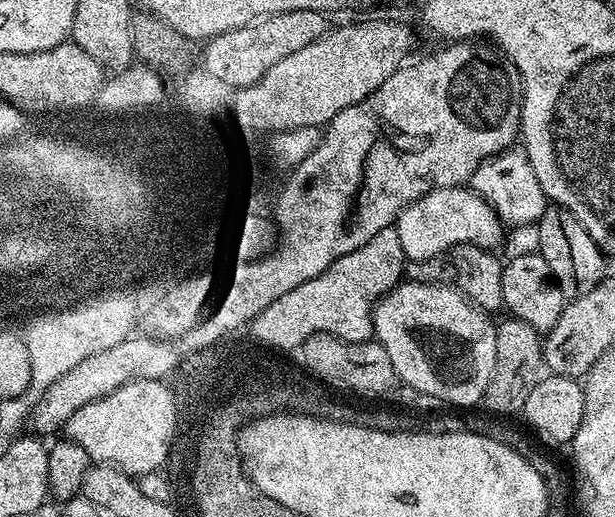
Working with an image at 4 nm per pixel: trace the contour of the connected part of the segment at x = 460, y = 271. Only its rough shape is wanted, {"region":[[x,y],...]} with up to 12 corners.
{"region":[[459,244],[406,261],[410,282],[449,286],[478,310],[500,311],[503,262]]}

